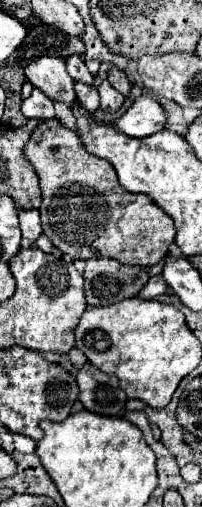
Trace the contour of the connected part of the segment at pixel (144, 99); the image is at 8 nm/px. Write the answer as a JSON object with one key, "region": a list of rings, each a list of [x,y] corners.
{"region":[[[149,94],[139,96],[131,104],[131,108],[117,122],[113,122],[115,128],[123,130],[133,138],[147,138],[151,134],[157,134],[165,128],[165,124],[167,124],[165,110]]]}

